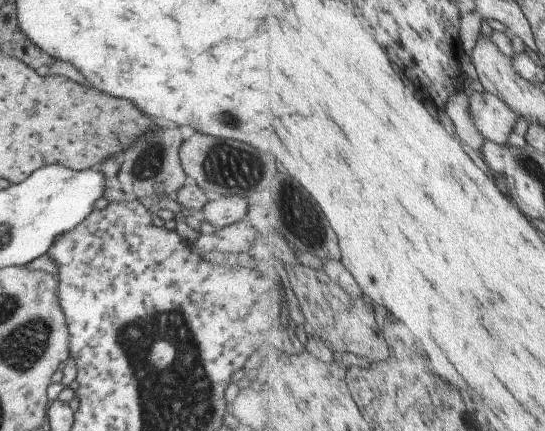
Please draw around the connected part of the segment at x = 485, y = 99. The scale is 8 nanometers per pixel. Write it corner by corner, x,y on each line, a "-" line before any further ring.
472,92
472,117
485,138
505,145
516,129
520,116
501,97
489,92

